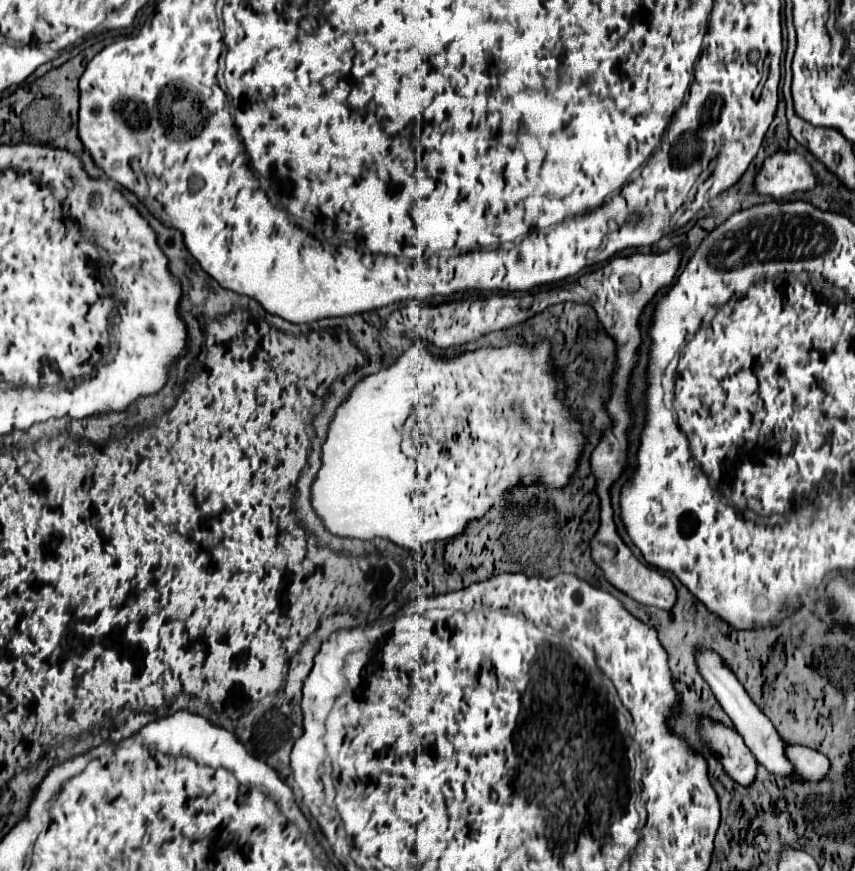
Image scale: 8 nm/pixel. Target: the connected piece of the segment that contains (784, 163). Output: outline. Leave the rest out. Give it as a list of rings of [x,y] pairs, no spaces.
[[[776,151],[766,157],[754,177],[752,189],[758,195],[768,195],[774,201],[784,199],[794,191],[814,191],[818,179],[808,161],[796,151]]]

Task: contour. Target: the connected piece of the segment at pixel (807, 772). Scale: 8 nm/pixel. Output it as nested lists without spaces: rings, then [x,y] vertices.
[[[786,745],[786,755],[796,765],[798,773],[810,781],[824,781],[830,771],[830,759],[802,745]]]

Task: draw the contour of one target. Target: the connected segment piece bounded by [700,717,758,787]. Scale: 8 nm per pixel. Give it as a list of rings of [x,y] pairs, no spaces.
[[[702,719],[700,733],[704,741],[708,741],[710,749],[718,753],[718,759],[722,761],[726,773],[740,785],[752,785],[758,771],[758,761],[750,753],[750,749],[744,745],[738,731],[724,727],[720,723],[714,723],[712,719]]]

